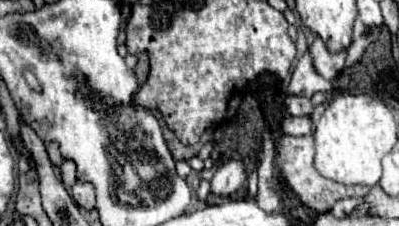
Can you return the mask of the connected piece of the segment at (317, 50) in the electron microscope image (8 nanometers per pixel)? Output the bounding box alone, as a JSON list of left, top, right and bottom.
[311,38,347,80]

